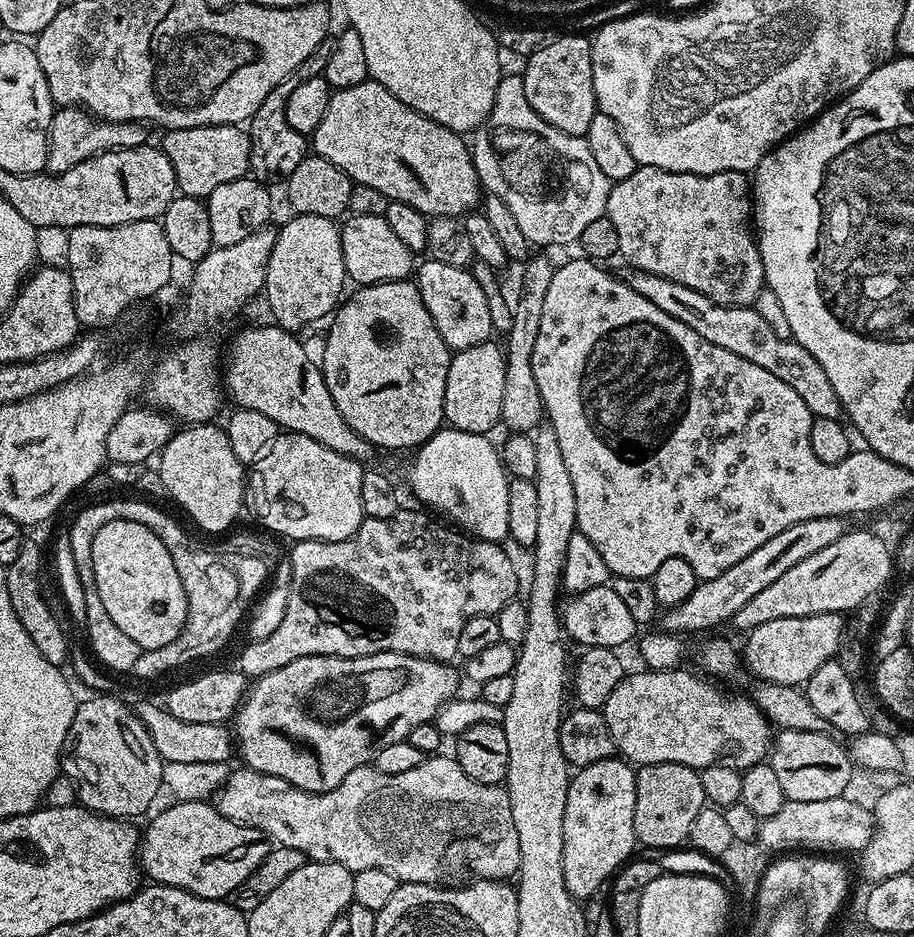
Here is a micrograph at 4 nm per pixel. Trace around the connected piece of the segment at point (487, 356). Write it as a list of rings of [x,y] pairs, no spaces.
[[[491,339],[478,346],[461,348],[452,352],[452,361],[446,370],[444,418],[447,427],[463,432],[491,433],[495,424],[501,423],[502,389],[506,387],[506,362],[504,349]]]

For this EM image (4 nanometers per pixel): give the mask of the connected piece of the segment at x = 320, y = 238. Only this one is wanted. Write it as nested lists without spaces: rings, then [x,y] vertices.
[[[296,214],[284,225],[279,225],[274,242],[274,250],[270,250],[270,262],[266,266],[266,282],[262,293],[268,299],[268,308],[272,311],[271,319],[279,327],[296,334],[299,328],[308,328],[320,319],[331,317],[335,313],[342,297],[345,295],[346,266],[342,262],[342,238],[340,224],[330,218],[322,218],[318,214]]]

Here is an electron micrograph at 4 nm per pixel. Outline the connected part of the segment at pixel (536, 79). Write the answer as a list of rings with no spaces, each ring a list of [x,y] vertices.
[[[557,35],[550,42],[550,46],[542,46],[537,52],[527,57],[528,64],[522,69],[525,82],[526,99],[537,114],[566,134],[587,137],[590,130],[590,121],[598,115],[596,99],[594,98],[594,74],[592,73],[592,42],[584,36]]]

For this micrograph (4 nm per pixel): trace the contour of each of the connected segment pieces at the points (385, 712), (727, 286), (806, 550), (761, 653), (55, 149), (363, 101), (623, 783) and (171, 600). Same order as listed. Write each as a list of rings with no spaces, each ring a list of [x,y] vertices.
[[[379,652],[373,656],[303,656],[294,662],[282,666],[282,670],[274,670],[265,676],[255,677],[245,695],[240,711],[234,717],[234,740],[238,745],[238,756],[241,756],[247,767],[258,770],[262,774],[270,774],[290,782],[294,787],[307,792],[325,792],[334,790],[350,774],[350,770],[358,770],[362,766],[368,766],[375,761],[377,754],[386,746],[390,746],[399,740],[408,739],[410,730],[414,726],[422,726],[427,720],[435,721],[436,712],[448,700],[457,695],[456,672],[451,663],[442,660],[427,660],[421,656],[410,654],[398,654],[397,652]]]
[[[637,166],[630,178],[615,181],[609,190],[607,215],[614,222],[614,230],[618,230],[619,255],[629,264],[629,269],[637,272],[658,274],[662,278],[670,278],[670,282],[682,282],[682,286],[690,286],[690,290],[698,290],[698,294],[706,294],[719,304],[733,304],[739,308],[755,305],[759,292],[766,288],[764,283],[764,267],[760,257],[760,245],[754,235],[754,205],[750,180],[743,172],[719,172],[709,176],[699,176],[689,172],[671,172],[654,166]]]
[[[842,516],[810,518],[806,522],[798,522],[798,526],[790,526],[790,530],[782,530],[782,534],[774,534],[774,538],[770,538],[770,542],[758,546],[758,550],[754,550],[754,554],[746,554],[746,558],[742,558],[742,562],[734,562],[734,566],[730,566],[730,570],[724,570],[718,578],[699,581],[694,594],[690,594],[690,598],[686,598],[686,602],[667,609],[663,613],[663,631],[689,634],[688,632],[704,632],[707,628],[718,627],[719,624],[727,625],[734,618],[734,614],[738,614],[738,610],[742,610],[742,606],[746,606],[746,602],[750,602],[750,598],[754,598],[754,594],[758,594],[764,587],[770,586],[770,582],[775,582],[781,574],[786,574],[786,570],[790,570],[790,566],[798,566],[798,562],[802,562],[802,558],[810,558],[810,554],[818,554],[818,550],[831,546],[833,542],[838,542],[838,538],[842,538],[846,531],[844,524],[846,524],[846,520]]]
[[[841,613],[810,614],[806,618],[774,618],[774,622],[762,622],[762,626],[752,629],[747,633],[744,646],[742,644],[742,660],[758,681],[765,684],[789,684],[803,686],[808,683],[809,678],[827,660],[833,659],[842,647],[845,639],[846,620]]]
[[[75,106],[57,107],[53,111],[48,131],[47,171],[52,174],[65,172],[70,170],[70,166],[78,166],[78,162],[86,162],[86,158],[94,158],[103,152],[148,144],[148,132],[149,129],[143,124],[97,119],[91,112],[85,112],[84,109]]]
[[[369,78],[358,86],[333,91],[326,114],[322,114],[322,122],[318,122],[310,137],[310,144],[315,155],[326,158],[326,162],[334,162],[334,166],[338,166],[338,170],[346,173],[353,182],[382,190],[388,200],[406,202],[406,206],[414,206],[414,210],[429,218],[463,218],[482,200],[482,187],[472,161],[473,153],[467,143],[464,145],[464,140],[461,133],[418,114],[418,110],[406,106],[406,102],[398,102],[386,86]]]
[[[613,758],[611,760],[603,760],[602,762],[594,762],[590,766],[579,769],[568,781],[568,793],[566,794],[566,814],[562,818],[562,838],[564,845],[562,846],[562,870],[566,878],[566,890],[570,890],[570,894],[575,896],[577,900],[587,901],[587,896],[592,896],[604,883],[606,885],[613,879],[625,864],[630,860],[631,854],[635,848],[638,848],[638,841],[634,834],[634,798],[636,797],[636,768],[629,764],[623,758]]]
[[[112,521],[93,538],[94,579],[110,619],[144,650],[169,645],[186,622],[187,598],[162,539],[140,522]]]

